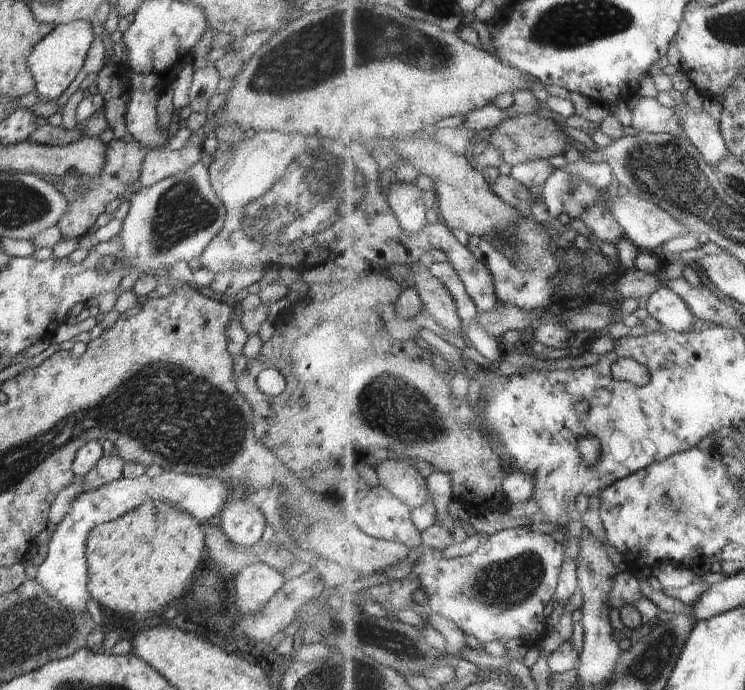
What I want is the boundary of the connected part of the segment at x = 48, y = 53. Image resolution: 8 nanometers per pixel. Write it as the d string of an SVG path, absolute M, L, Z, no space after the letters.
M78 21L55 26L46 38L34 46L28 56L27 66L41 102L57 102L58 98L66 92L76 76L80 74L93 40L94 32L90 22Z

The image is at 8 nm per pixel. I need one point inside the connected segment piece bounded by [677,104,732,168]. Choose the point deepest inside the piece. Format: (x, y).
(702, 129)

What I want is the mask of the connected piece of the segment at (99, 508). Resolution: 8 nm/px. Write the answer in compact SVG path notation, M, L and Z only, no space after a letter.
M164 471L159 476L150 477L147 474L138 478L120 478L114 482L108 482L104 486L82 491L74 498L68 513L62 522L56 526L52 539L48 544L48 554L46 560L38 567L38 574L35 580L42 586L42 590L60 602L66 610L72 612L89 612L89 601L92 599L88 592L88 562L86 561L86 540L88 532L94 530L96 526L112 522L126 512L134 510L148 501L160 500L176 506L178 510L186 512L196 518L199 523L208 521L214 516L220 516L224 510L226 502L230 502L230 497L236 500L249 500L249 496L254 492L240 490L238 486L246 484L236 484L230 487L228 482L222 478L214 476L194 476L194 474L183 474L173 471Z

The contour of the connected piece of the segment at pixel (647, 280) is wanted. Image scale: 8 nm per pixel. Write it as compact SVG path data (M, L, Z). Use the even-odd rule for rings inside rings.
M639 269L629 270L616 284L618 295L625 298L652 297L661 287L658 274L646 274Z

